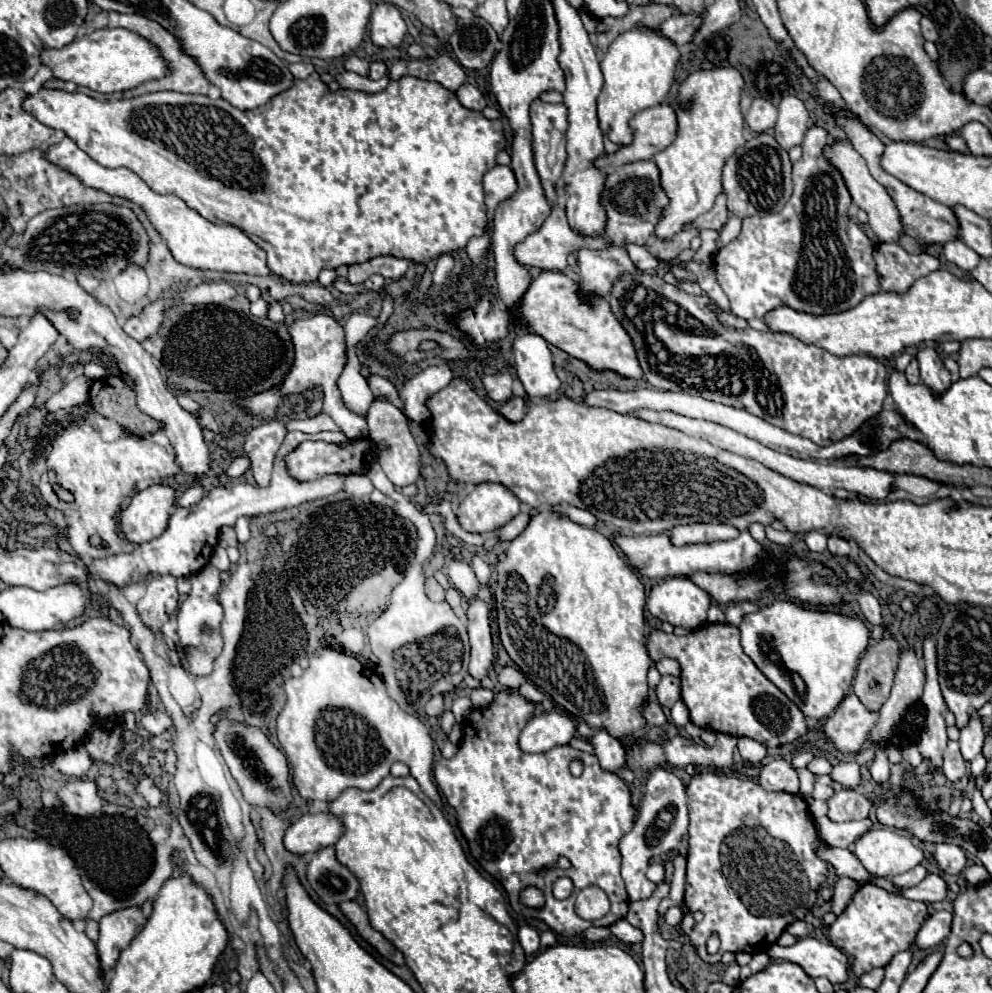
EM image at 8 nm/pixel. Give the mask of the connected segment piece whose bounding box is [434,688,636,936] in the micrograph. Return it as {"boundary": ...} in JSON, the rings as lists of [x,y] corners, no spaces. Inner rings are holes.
{"boundary":[[[510,688],[510,690],[496,692],[494,700],[486,708],[472,710],[468,718],[462,722],[464,736],[458,744],[458,752],[450,760],[442,758],[434,764],[434,780],[444,800],[448,802],[450,808],[454,808],[458,816],[458,828],[468,840],[472,858],[492,878],[496,878],[504,886],[512,910],[522,914],[524,918],[536,918],[544,922],[550,930],[562,936],[576,936],[584,928],[590,928],[592,924],[610,926],[616,920],[624,918],[628,912],[628,894],[620,878],[618,842],[626,832],[630,832],[636,818],[636,806],[632,804],[628,784],[618,774],[602,770],[594,754],[574,750],[570,746],[554,748],[546,754],[522,752],[518,746],[518,736],[526,726],[526,722],[534,716],[534,710],[536,710],[536,704],[526,696],[522,696],[518,690]],[[572,758],[580,758],[584,764],[584,772],[580,778],[574,778],[568,770],[568,764]],[[558,856],[566,856],[572,866],[568,870],[558,868],[556,866]],[[562,876],[574,882],[574,894],[566,900],[556,900],[552,896],[552,884]],[[526,886],[536,886],[544,892],[546,896],[544,908],[534,910],[518,902],[518,892]],[[586,886],[600,886],[608,894],[610,914],[594,922],[586,922],[580,916],[576,916],[574,898],[576,898],[576,892]]]}

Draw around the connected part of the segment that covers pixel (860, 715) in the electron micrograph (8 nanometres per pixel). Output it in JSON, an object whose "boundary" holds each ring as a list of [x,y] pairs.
{"boundary":[[[848,694],[840,706],[822,722],[820,732],[826,742],[842,754],[858,754],[878,724],[880,712],[868,710],[856,694]]]}

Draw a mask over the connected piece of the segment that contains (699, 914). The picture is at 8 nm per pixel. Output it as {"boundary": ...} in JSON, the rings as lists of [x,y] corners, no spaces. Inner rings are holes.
{"boundary":[[[702,772],[692,776],[688,788],[688,814],[690,814],[690,848],[688,848],[688,874],[686,874],[686,884],[688,884],[688,912],[684,912],[684,918],[680,922],[680,930],[690,938],[690,944],[696,948],[698,956],[708,962],[708,964],[716,964],[720,962],[724,952],[748,952],[748,954],[756,954],[756,952],[766,952],[772,944],[776,944],[776,940],[780,938],[780,934],[786,930],[788,924],[792,924],[794,920],[804,920],[804,916],[812,910],[814,902],[816,902],[816,892],[820,888],[822,882],[826,882],[828,876],[828,862],[824,862],[818,856],[818,850],[824,846],[814,816],[810,814],[810,808],[806,804],[804,798],[800,798],[798,794],[788,794],[788,792],[768,792],[764,790],[758,782],[748,780],[746,776],[726,776],[726,774],[716,774],[716,772]],[[712,932],[720,934],[720,950],[710,956],[706,952],[706,940]]]}

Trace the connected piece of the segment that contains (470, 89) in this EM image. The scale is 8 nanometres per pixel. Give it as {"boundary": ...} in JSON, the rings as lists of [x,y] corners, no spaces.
{"boundary":[[[470,84],[460,86],[460,88],[458,88],[458,92],[456,92],[456,96],[458,96],[460,104],[462,104],[462,106],[466,106],[466,108],[470,108],[470,110],[480,112],[480,110],[484,110],[484,106],[486,106],[484,96],[480,94],[480,90],[478,90],[478,88],[474,88],[474,86],[470,86]]]}

